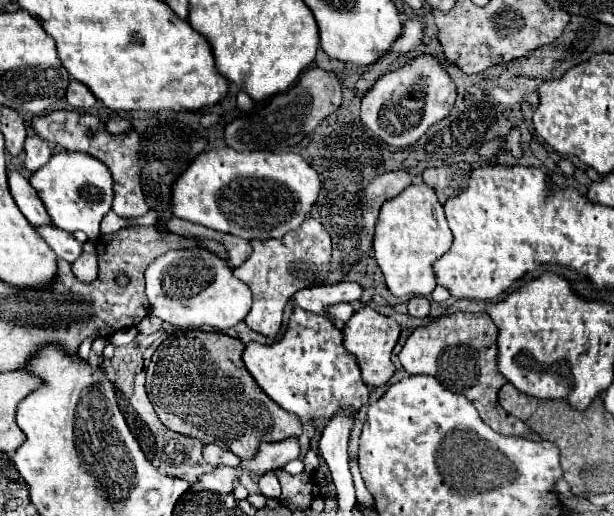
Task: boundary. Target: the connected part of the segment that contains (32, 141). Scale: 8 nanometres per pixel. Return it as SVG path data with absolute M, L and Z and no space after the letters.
M38 135L26 139L24 151L26 151L24 169L26 169L30 175L32 175L36 169L40 169L42 165L46 165L46 163L50 161L50 157L52 157L52 151L50 151L48 143L46 143L44 139L40 139Z

